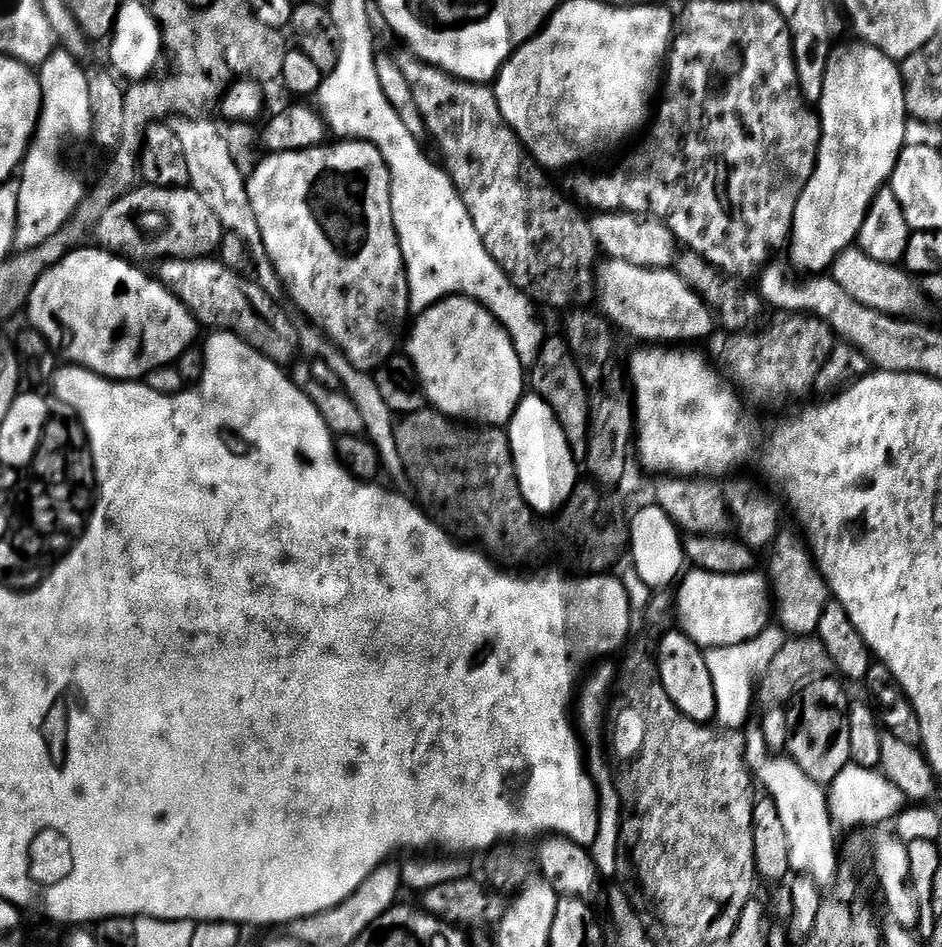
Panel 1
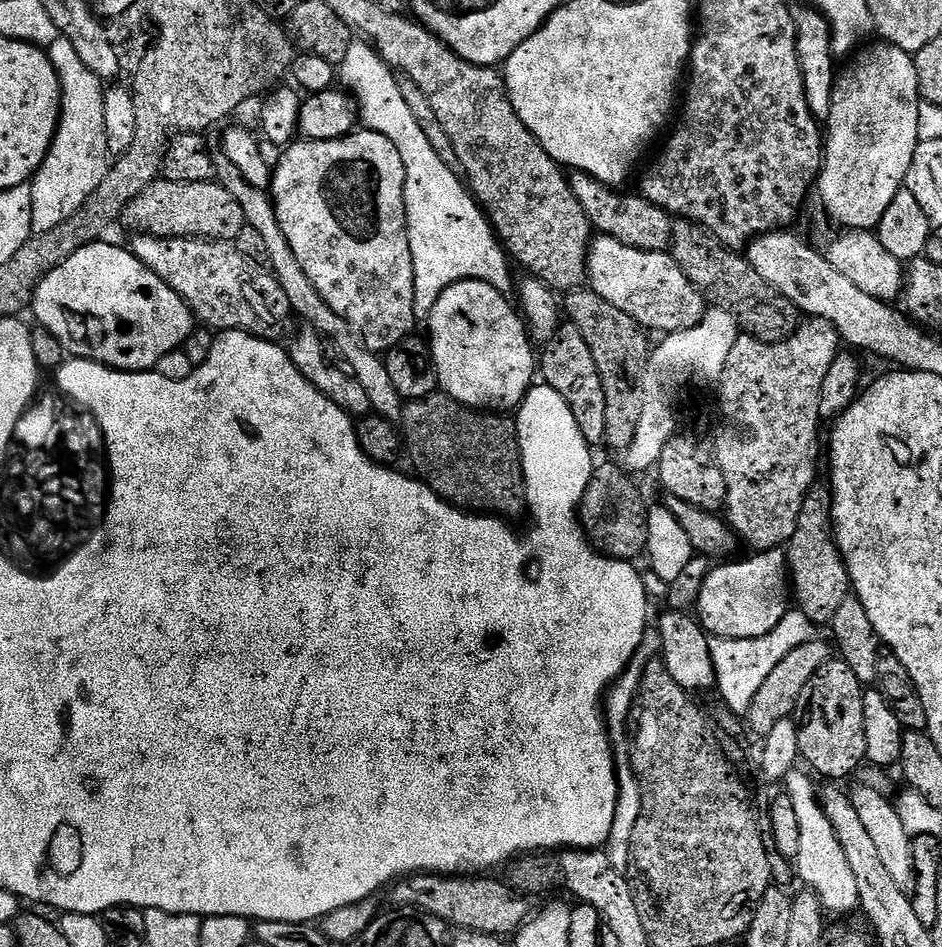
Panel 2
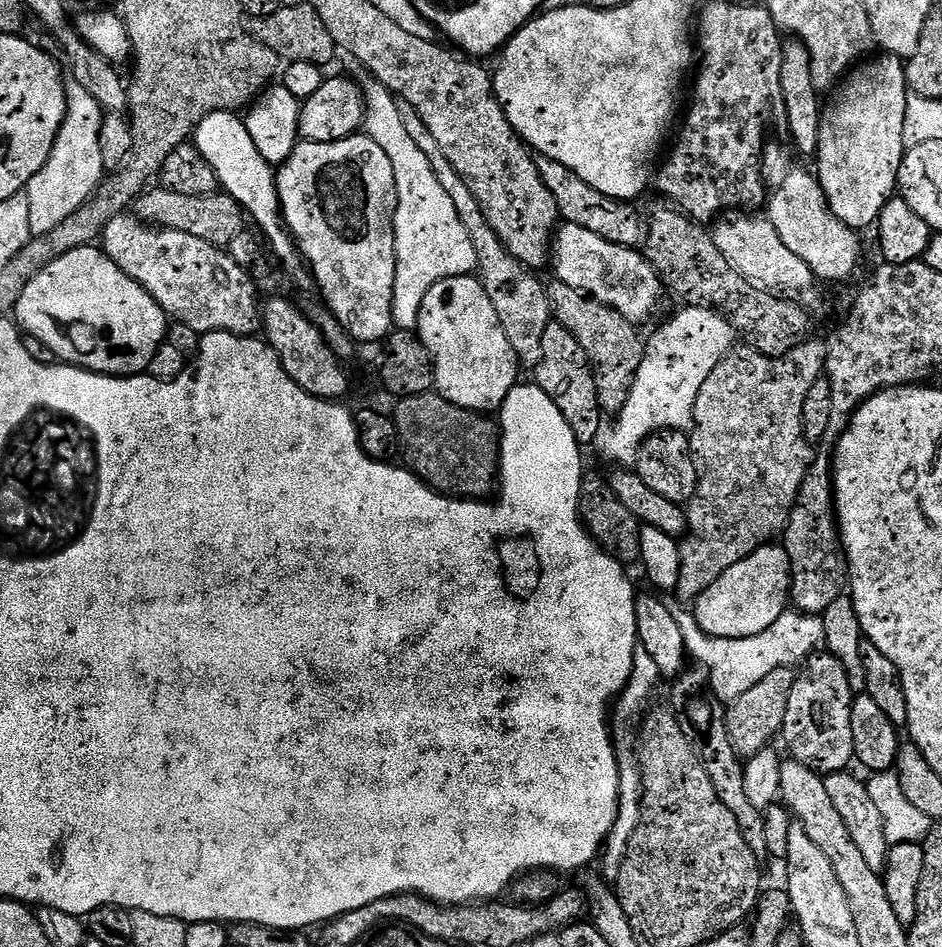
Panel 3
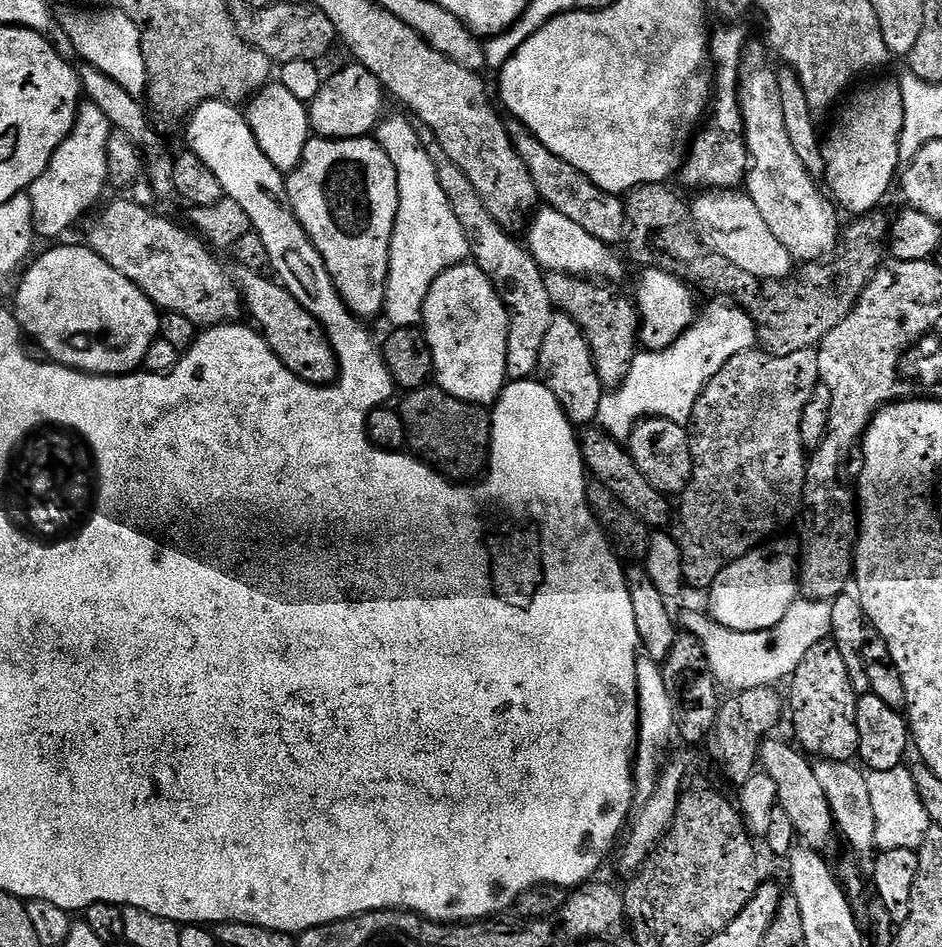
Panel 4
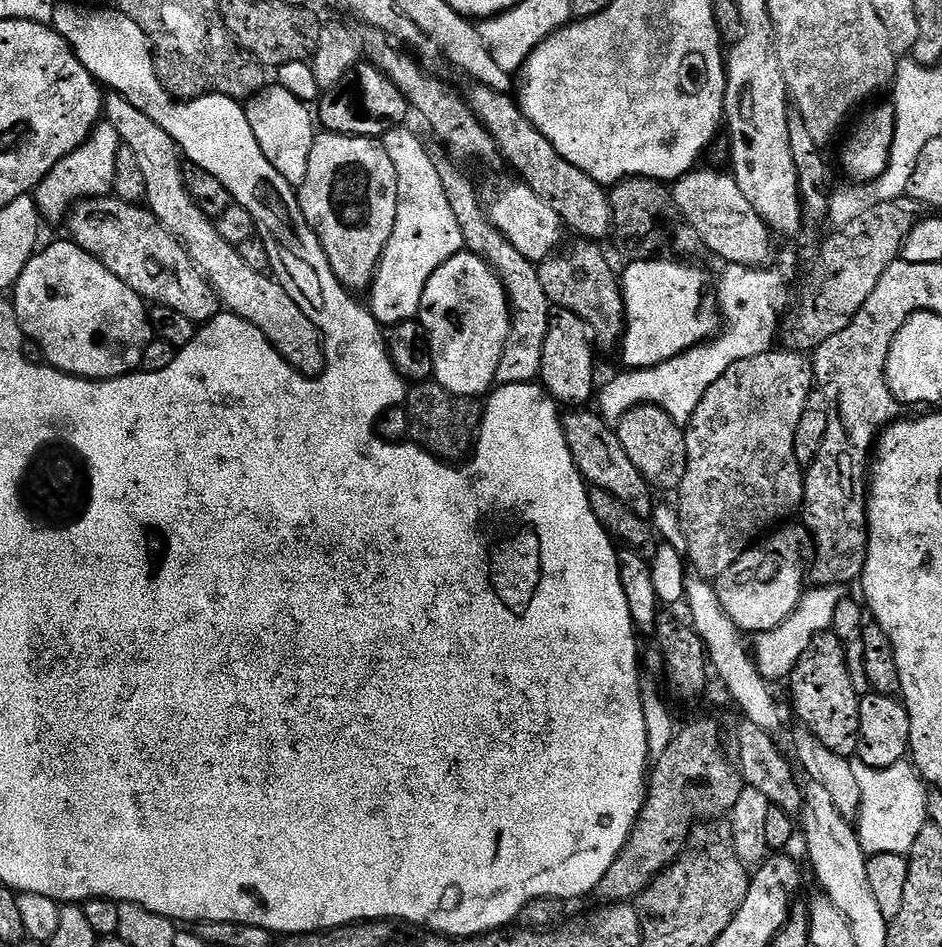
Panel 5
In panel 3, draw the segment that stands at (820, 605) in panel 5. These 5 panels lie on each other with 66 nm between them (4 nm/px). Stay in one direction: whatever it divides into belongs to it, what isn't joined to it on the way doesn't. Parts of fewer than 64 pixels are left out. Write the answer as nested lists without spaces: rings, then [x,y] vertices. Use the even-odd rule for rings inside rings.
[[[793,608],[785,609],[769,630],[745,640],[719,640],[717,636],[706,634],[698,626],[691,611],[677,611],[676,621],[678,626],[682,626],[687,651],[691,655],[693,652],[697,656],[696,660],[708,668],[710,689],[722,702],[738,699],[746,694],[746,690],[750,690],[750,686],[758,686],[758,682],[762,682],[766,674],[773,673],[778,668],[795,667],[803,663],[815,653],[815,647],[819,647],[824,638],[824,622],[820,616],[806,615]]]

